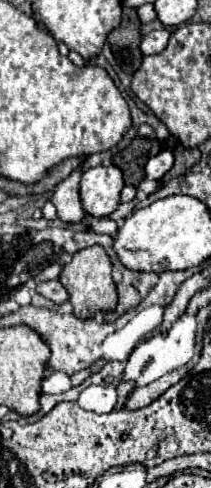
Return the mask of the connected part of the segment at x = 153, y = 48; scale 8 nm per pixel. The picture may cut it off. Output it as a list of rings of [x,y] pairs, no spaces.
[[[162,28],[162,30],[152,30],[150,34],[146,34],[146,36],[142,38],[142,44],[140,44],[142,54],[144,54],[144,56],[160,54],[160,52],[166,48],[168,38],[170,38],[168,30],[164,30],[164,28]]]

